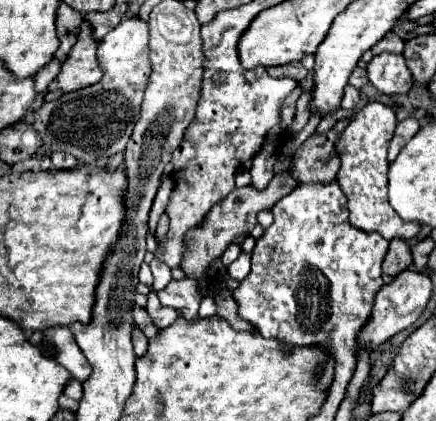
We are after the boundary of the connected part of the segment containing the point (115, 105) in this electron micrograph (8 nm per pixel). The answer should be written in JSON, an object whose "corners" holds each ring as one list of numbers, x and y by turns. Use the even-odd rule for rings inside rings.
{"corners":[[140,18,122,20,98,44,96,56,98,66,104,72,98,84,76,90,74,94,62,94,36,112,32,126,42,138,42,146,34,154,36,162,42,162,54,152,64,152,72,154,82,164,102,168,106,164,100,162,102,158,110,158,126,148,130,132,138,120,138,108,150,74,148,24]]}

